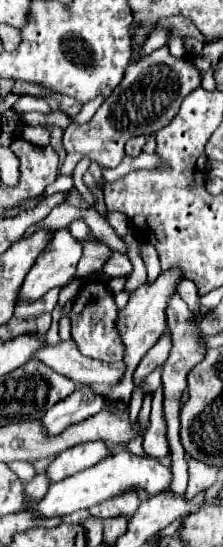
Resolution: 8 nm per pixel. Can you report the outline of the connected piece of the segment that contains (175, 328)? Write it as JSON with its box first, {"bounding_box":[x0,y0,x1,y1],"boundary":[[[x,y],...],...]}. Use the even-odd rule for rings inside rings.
{"bounding_box":[163,294,205,494],"boundary":[[[175,294],[167,306],[167,324],[173,336],[173,348],[171,354],[163,366],[163,418],[167,424],[167,444],[169,444],[169,458],[171,458],[171,468],[175,472],[175,480],[171,482],[171,490],[175,490],[175,494],[183,494],[187,488],[187,458],[183,452],[183,446],[179,444],[179,408],[181,408],[181,396],[187,388],[187,374],[189,370],[199,364],[205,358],[205,350],[203,350],[203,340],[201,340],[201,328],[199,322],[193,318],[193,314],[189,312],[187,304],[183,304],[183,300],[179,298],[179,294]]]}

